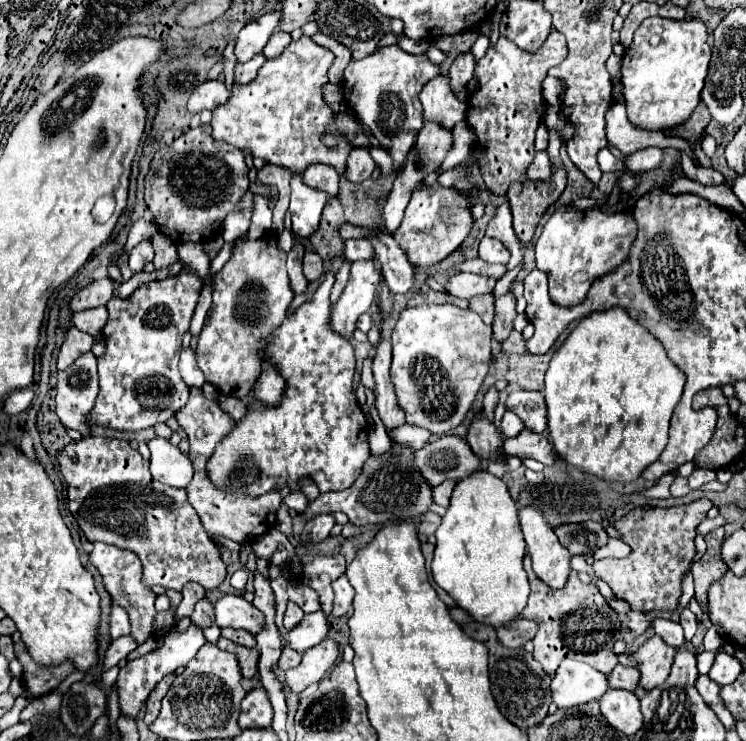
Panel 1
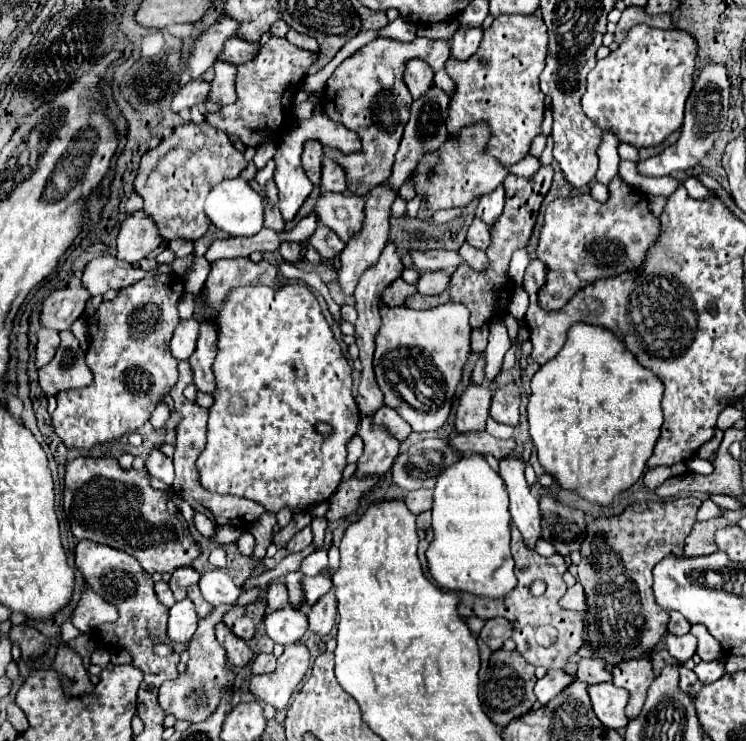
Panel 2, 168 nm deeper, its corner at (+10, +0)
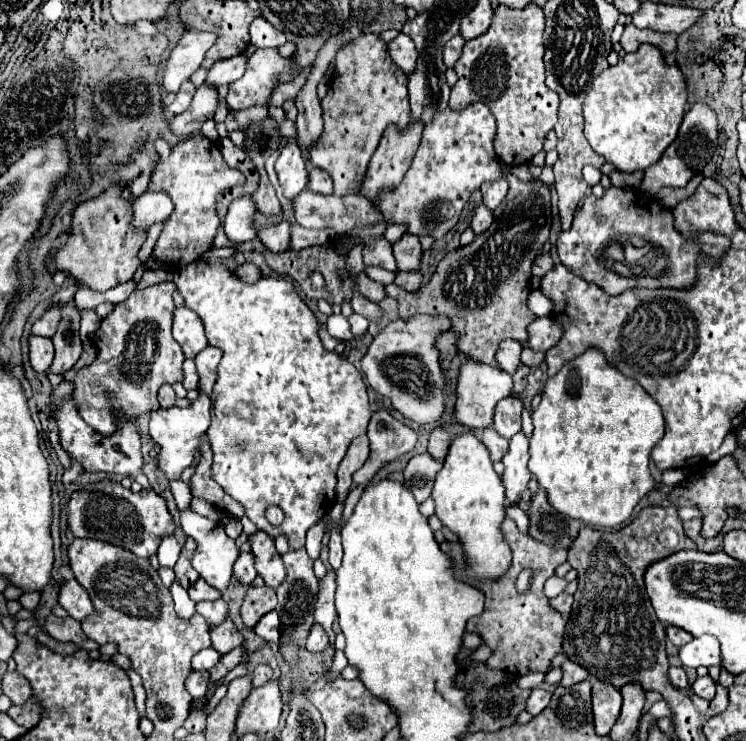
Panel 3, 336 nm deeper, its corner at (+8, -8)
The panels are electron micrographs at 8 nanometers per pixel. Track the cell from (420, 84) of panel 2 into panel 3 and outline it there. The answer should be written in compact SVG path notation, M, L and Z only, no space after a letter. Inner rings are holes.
M400 34L398 38L394 38L390 42L390 56L396 62L396 66L406 72L406 76L410 76L414 72L416 62L418 62L418 50L416 50L414 42L410 40L410 36Z

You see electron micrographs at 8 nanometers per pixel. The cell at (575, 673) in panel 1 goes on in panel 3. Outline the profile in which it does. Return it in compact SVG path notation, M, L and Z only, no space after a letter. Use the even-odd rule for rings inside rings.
M534 688L532 694L530 694L530 698L528 698L526 710L536 716L536 714L540 714L540 712L546 708L546 704L550 702L550 698L552 698L550 692L546 692L546 690L542 690L542 688Z

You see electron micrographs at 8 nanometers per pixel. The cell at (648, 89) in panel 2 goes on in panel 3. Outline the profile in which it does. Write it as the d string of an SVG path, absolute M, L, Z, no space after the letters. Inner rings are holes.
M642 44L636 52L626 54L624 58L618 60L616 66L608 66L592 80L590 92L584 100L584 122L586 122L584 134L590 146L618 170L626 172L646 170L648 166L656 164L664 154L664 150L676 140L686 106L688 106L686 76L682 76L678 64L668 66L664 54L658 48L654 48L654 44Z

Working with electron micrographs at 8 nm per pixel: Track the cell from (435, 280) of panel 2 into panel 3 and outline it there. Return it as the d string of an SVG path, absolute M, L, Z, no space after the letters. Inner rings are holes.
M396 272L394 284L398 284L400 288L404 288L408 292L418 292L424 288L422 278L424 278L422 272Z

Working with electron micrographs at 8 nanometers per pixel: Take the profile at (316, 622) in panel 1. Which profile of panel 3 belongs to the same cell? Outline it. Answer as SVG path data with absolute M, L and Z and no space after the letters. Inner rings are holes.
M270 612L266 616L262 616L262 620L254 626L254 632L264 638L270 644L280 644L282 632L280 632L280 616L278 612Z

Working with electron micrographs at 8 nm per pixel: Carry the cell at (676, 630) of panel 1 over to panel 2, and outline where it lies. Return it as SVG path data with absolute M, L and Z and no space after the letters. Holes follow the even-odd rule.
M684 634L684 636L670 636L665 635L666 644L668 644L668 650L674 658L678 658L680 664L684 664L686 660L690 660L694 654L696 654L696 648L698 648L698 640L694 634Z

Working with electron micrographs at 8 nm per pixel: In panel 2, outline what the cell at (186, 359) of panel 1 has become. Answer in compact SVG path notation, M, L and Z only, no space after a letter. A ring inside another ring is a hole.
M188 318L188 320L178 322L172 342L170 342L170 350L178 360L188 360L192 356L192 352L196 350L198 328L200 328L200 322L196 318Z

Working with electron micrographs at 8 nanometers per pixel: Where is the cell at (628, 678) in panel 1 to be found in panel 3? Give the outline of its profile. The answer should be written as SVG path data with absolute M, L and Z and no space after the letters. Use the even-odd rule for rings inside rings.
M570 660L562 664L562 670L564 670L564 676L562 676L562 682L560 682L562 686L572 686L572 684L578 684L578 682L590 678L586 668L580 668L580 664L574 664Z

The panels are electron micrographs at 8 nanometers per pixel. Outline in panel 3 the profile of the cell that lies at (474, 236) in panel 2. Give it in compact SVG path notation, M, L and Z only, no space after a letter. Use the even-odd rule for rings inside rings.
M480 204L478 208L476 208L476 212L474 212L474 216L472 216L472 230L474 230L474 234L478 236L478 234L484 234L488 228L490 228L490 224L492 224L492 214L486 210L486 206L484 204Z

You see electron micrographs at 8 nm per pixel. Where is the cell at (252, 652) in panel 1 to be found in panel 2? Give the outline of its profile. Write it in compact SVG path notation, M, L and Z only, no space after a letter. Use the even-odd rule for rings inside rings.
M224 622L216 624L216 638L226 650L226 658L232 666L242 668L252 660L252 650L244 640L240 640L230 628L224 628Z

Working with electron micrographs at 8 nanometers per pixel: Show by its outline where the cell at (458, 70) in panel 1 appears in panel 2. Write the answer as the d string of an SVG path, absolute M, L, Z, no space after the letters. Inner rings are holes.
M460 26L454 32L454 38L450 40L452 56L458 58L458 60L468 60L478 50L478 44L482 40L482 34L484 34L482 32L482 26L476 26L476 28Z

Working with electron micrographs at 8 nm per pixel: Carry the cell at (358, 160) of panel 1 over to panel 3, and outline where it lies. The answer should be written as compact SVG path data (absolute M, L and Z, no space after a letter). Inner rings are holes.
M312 168L310 170L310 182L308 182L308 188L312 192L318 192L318 194L332 194L332 178L326 170L322 168Z

